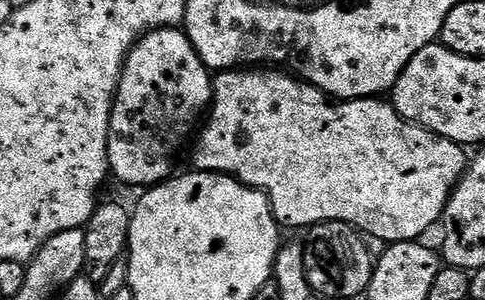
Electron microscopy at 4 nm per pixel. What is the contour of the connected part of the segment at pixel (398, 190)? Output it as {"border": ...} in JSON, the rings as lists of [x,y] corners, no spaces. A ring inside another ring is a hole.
{"border":[[[221,71],[216,74],[215,80],[213,81],[213,98],[211,108],[208,110],[207,119],[209,117],[209,122],[205,125],[205,130],[201,133],[201,138],[197,141],[197,150],[193,153],[193,161],[198,170],[207,173],[225,173],[229,177],[235,177],[237,180],[241,181],[245,185],[250,185],[253,189],[259,189],[266,197],[269,198],[269,205],[273,209],[273,214],[277,220],[277,224],[282,227],[288,227],[290,225],[293,229],[302,229],[302,231],[308,230],[310,227],[323,223],[324,221],[342,221],[348,225],[352,225],[354,229],[358,231],[364,231],[380,237],[381,239],[392,243],[394,241],[416,241],[418,239],[424,238],[424,233],[432,227],[433,224],[440,222],[444,218],[446,209],[449,208],[449,197],[453,193],[453,188],[457,186],[457,181],[465,173],[465,167],[467,164],[467,153],[462,146],[455,144],[451,139],[446,137],[440,137],[435,135],[431,131],[427,131],[423,127],[418,125],[411,125],[408,121],[404,121],[400,115],[393,110],[392,104],[385,99],[362,99],[360,101],[343,101],[338,100],[334,103],[326,94],[322,93],[320,89],[316,89],[311,84],[308,84],[296,76],[286,75],[281,71]]]}

